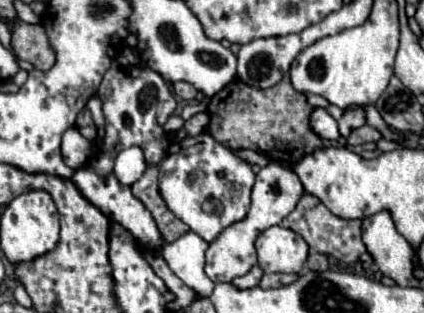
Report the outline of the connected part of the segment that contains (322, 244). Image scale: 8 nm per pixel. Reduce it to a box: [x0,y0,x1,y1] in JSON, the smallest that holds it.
[284,194,366,262]

